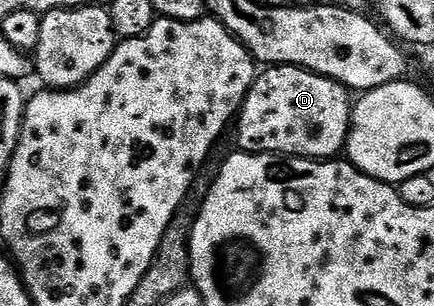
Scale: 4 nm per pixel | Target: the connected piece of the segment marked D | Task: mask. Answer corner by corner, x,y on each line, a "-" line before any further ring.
273,65
264,68
255,78
251,90
237,114
238,148
245,153
277,153
284,157
335,159
344,152
347,132
351,129
352,94
339,81
299,69
296,65

